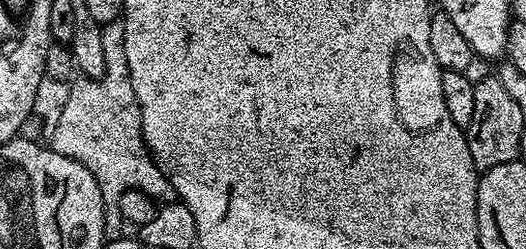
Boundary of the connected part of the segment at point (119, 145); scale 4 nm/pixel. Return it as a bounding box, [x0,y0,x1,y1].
[51,18,177,205]

